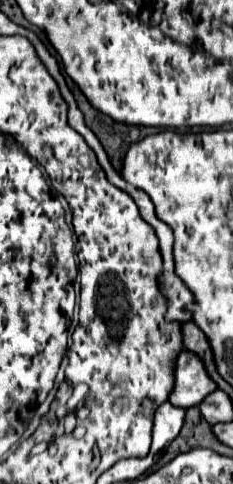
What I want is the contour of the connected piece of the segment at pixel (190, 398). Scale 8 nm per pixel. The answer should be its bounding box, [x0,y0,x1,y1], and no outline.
[170,351,216,407]

